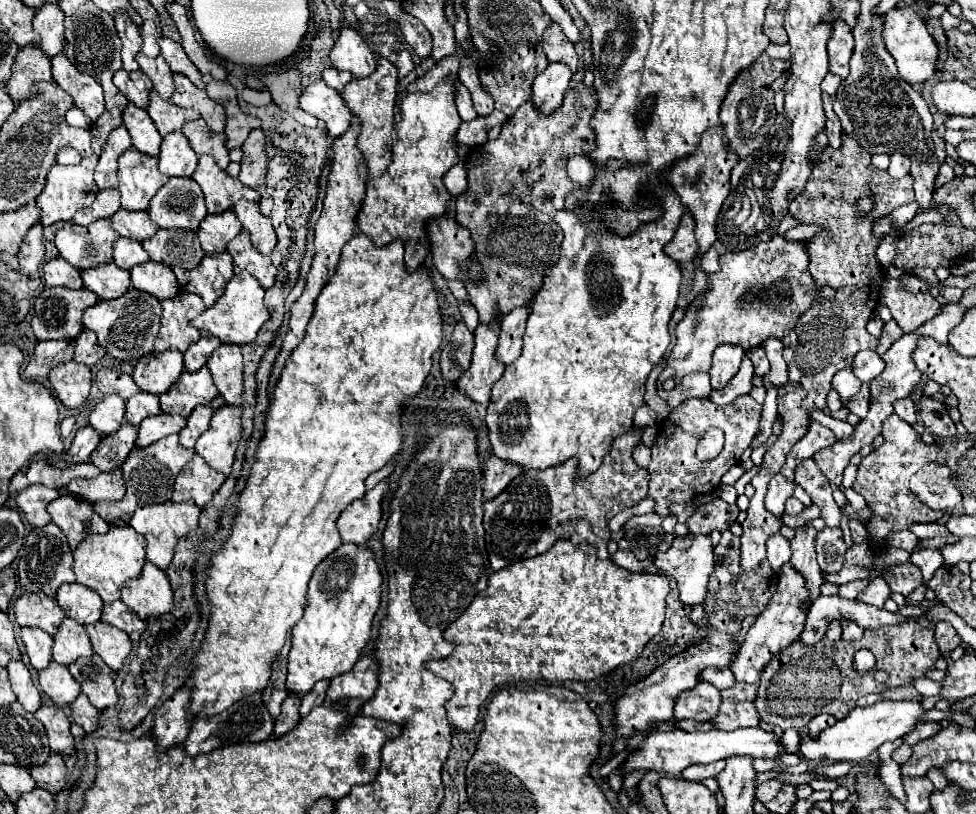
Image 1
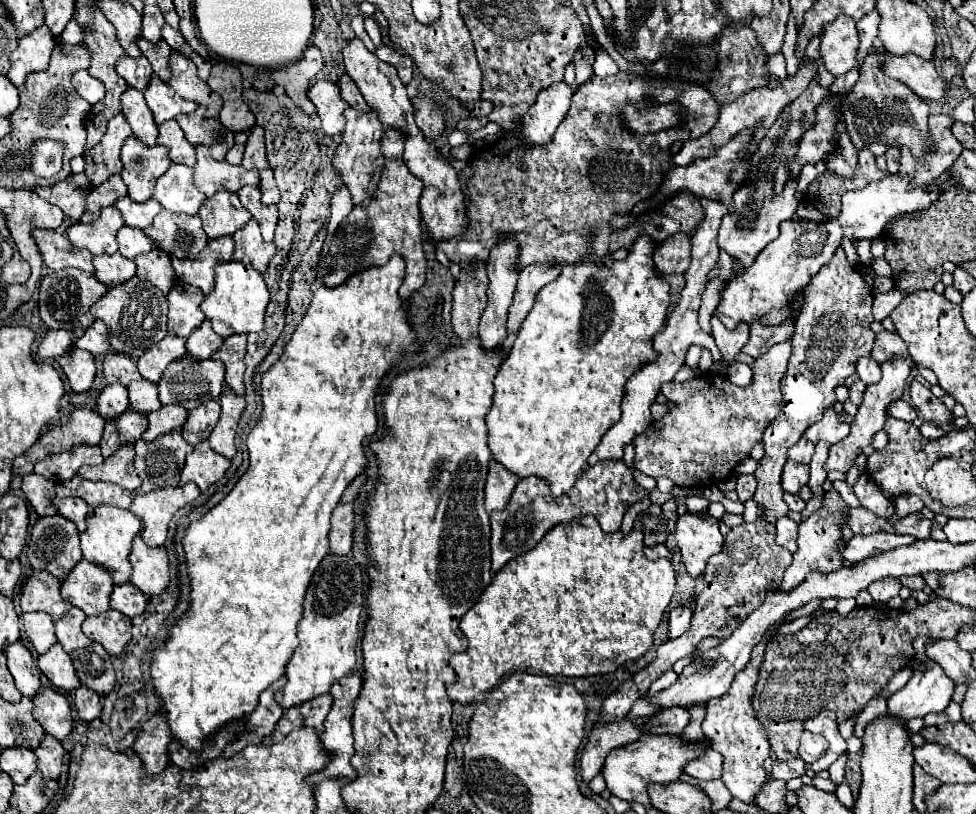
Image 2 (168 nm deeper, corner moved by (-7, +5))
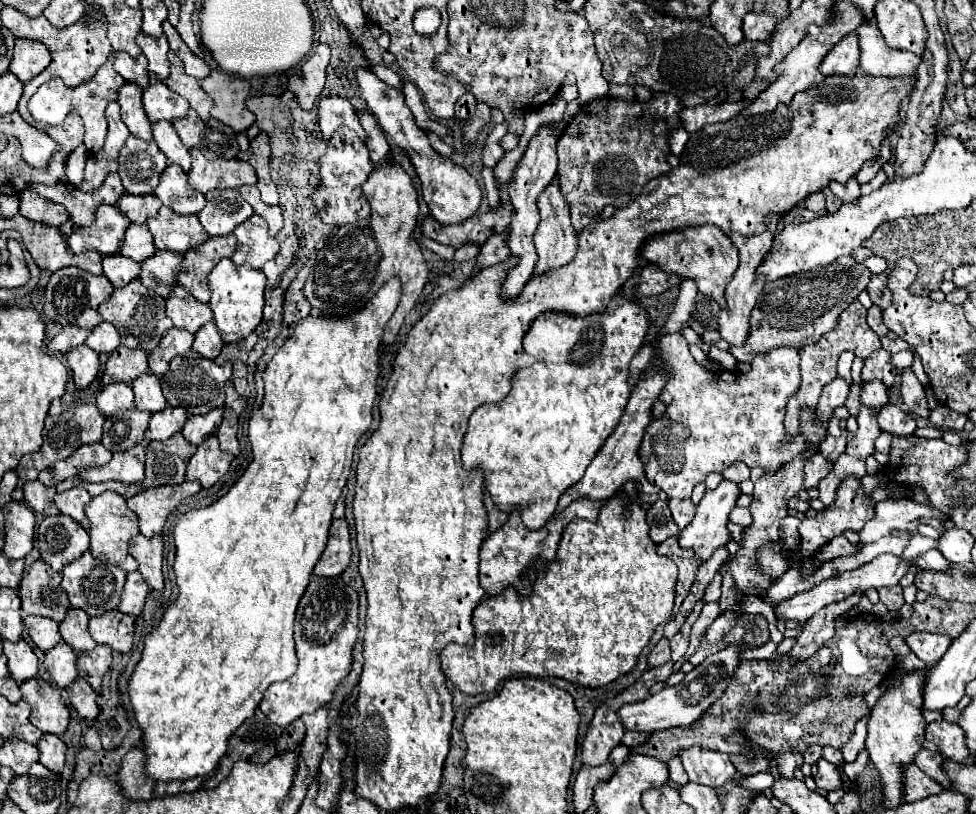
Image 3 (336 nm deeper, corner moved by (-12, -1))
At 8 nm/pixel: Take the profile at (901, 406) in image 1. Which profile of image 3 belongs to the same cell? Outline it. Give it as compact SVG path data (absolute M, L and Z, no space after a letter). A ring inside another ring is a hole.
M885 405L879 411L877 421L879 421L881 431L887 431L891 435L903 435L903 437L913 435L913 431L917 427L915 419L909 413L905 413L899 407L895 407L895 405Z

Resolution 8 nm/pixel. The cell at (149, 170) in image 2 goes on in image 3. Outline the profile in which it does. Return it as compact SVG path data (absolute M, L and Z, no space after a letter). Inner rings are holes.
M129 137L119 151L119 177L123 187L131 195L153 193L159 175L167 167L167 157L159 153L155 141L143 141Z

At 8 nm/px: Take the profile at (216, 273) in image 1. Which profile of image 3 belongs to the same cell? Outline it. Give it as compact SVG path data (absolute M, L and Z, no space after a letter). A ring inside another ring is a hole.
M223 235L223 237L209 237L203 245L197 245L195 249L189 249L185 253L185 261L181 265L181 273L177 283L187 289L197 301L207 303L211 297L211 291L207 289L207 275L211 269L219 263L221 257L231 257L237 249L235 235Z

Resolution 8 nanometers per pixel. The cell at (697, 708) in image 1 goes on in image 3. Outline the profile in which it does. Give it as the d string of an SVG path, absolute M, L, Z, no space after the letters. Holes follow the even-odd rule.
M675 756L673 757L669 763L669 777L671 780L673 780L676 783L679 783L681 785L685 785L689 779L688 776L681 765L681 760L679 757Z

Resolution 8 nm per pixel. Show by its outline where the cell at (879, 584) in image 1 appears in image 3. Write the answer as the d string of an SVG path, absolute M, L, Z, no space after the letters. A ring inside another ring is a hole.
M901 585L879 589L879 597L881 597L881 601L885 603L885 607L889 611L899 611L903 607L903 603L905 603L903 601L903 589L901 589Z

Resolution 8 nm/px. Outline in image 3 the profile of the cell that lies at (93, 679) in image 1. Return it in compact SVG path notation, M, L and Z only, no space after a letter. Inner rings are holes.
M97 645L93 651L77 653L79 677L83 677L95 691L101 689L101 679L111 667L111 649L107 645Z

